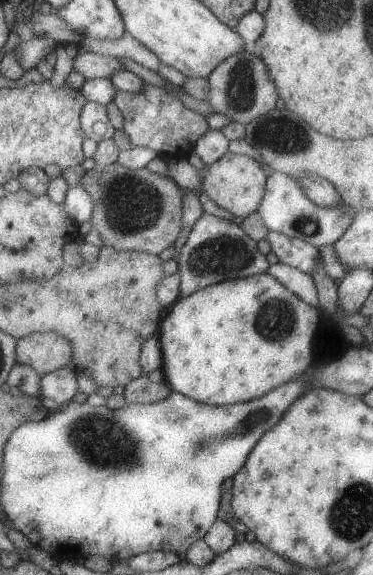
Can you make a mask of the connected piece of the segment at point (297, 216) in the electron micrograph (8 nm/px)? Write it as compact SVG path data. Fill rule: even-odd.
M276 171L266 178L264 197L255 212L258 213L257 220L262 222L268 232L284 233L318 248L332 245L350 227L353 211L342 202L336 207L318 207L304 195L294 178Z

